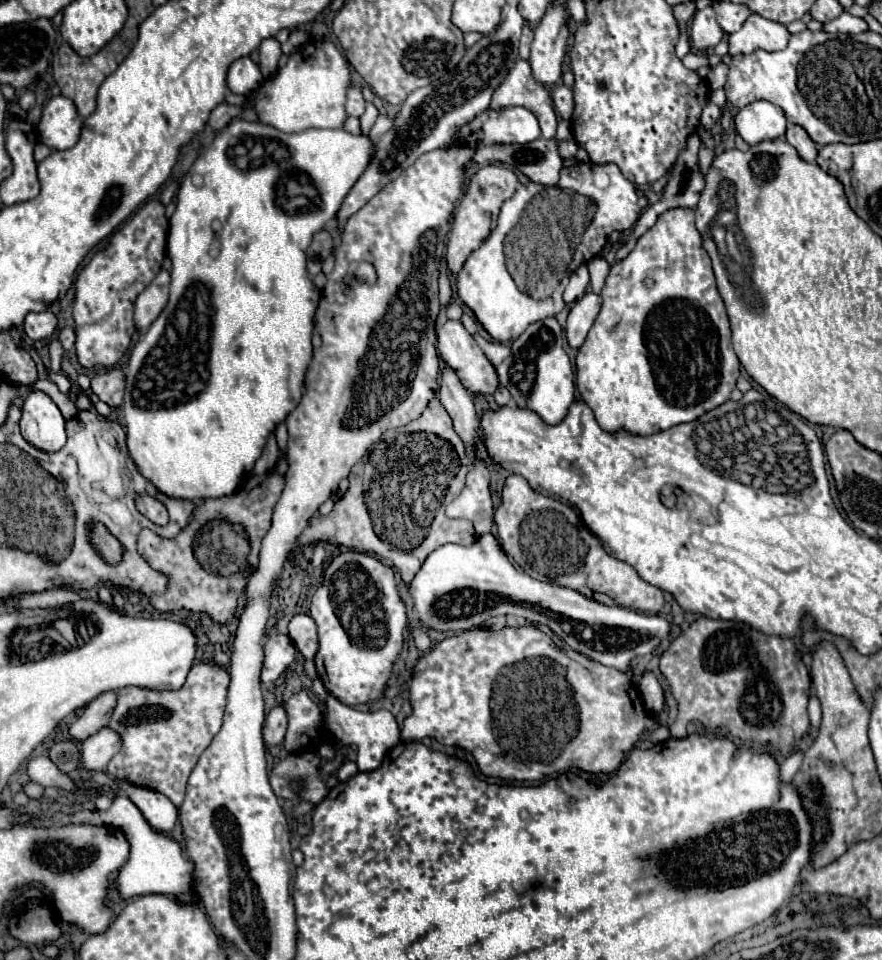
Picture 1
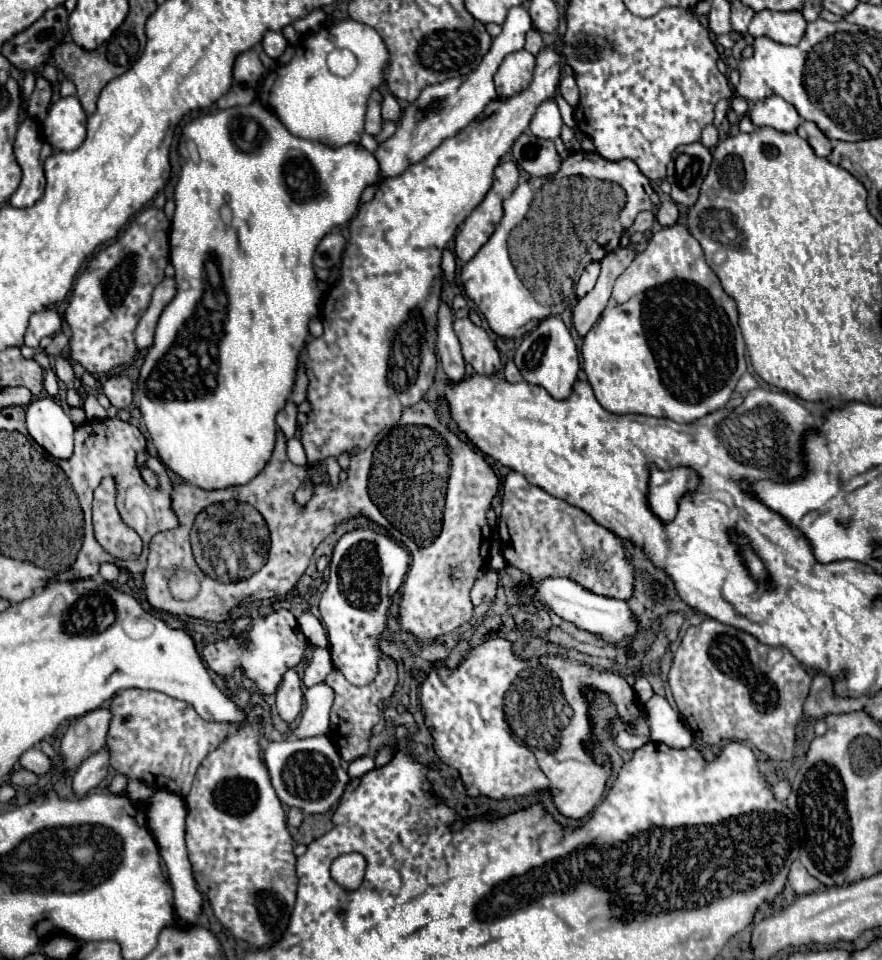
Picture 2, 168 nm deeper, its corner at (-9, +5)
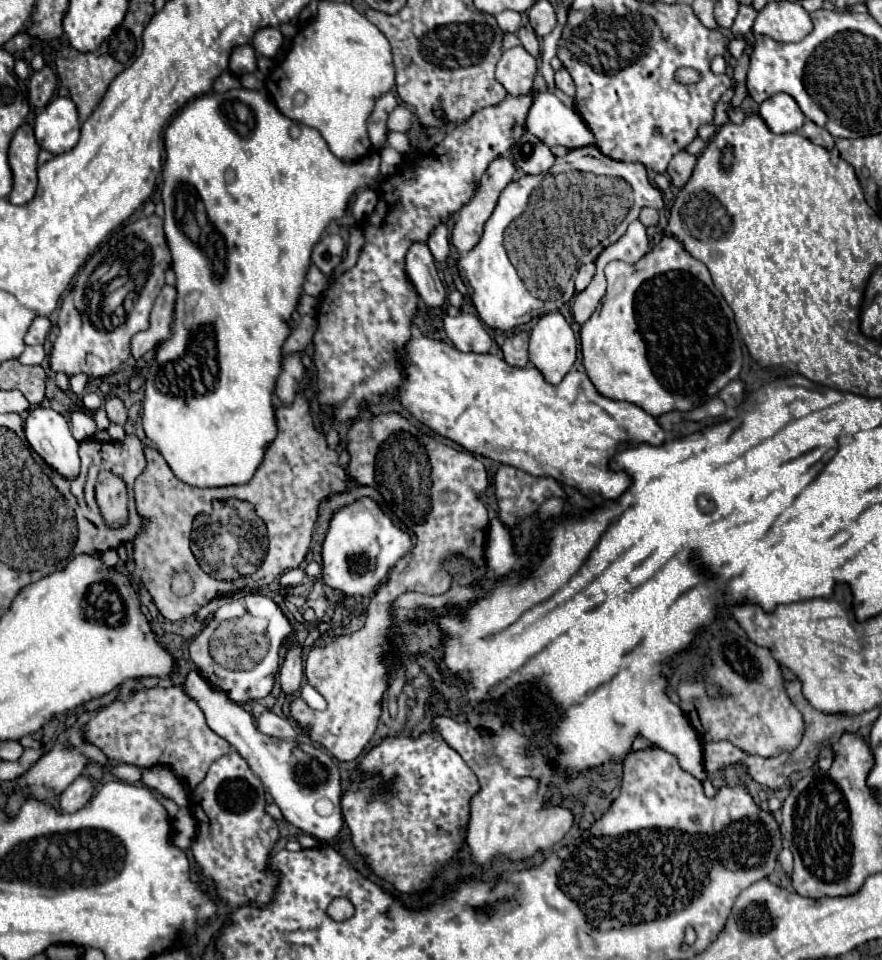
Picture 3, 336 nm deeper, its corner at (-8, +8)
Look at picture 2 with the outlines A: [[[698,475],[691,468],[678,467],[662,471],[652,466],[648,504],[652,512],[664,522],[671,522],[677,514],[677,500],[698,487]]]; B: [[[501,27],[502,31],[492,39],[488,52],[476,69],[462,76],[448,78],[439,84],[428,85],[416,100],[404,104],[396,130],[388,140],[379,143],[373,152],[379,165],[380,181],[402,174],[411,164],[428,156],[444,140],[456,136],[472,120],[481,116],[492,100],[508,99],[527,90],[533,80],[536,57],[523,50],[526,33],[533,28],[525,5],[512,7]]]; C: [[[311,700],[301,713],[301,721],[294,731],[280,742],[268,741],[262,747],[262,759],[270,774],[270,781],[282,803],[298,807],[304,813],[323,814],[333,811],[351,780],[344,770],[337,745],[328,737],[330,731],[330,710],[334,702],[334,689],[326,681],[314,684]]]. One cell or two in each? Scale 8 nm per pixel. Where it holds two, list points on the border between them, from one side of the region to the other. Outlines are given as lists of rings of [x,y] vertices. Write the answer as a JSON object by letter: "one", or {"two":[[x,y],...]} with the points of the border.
{"A":"one","B":{"two":[[522,49],[510,53],[499,64],[493,75],[495,92],[499,98]]},"C":{"two":[[327,735],[308,736],[289,737]]}}

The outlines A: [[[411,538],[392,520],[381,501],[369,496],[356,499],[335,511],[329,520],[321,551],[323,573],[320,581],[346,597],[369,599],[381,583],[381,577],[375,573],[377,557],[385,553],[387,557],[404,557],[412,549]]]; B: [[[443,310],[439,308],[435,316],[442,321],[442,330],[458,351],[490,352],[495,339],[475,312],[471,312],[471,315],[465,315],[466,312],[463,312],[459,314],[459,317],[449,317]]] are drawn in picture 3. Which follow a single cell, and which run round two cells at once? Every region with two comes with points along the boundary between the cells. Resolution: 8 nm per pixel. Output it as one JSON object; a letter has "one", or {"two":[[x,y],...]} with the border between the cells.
{"A":"one","B":"one"}

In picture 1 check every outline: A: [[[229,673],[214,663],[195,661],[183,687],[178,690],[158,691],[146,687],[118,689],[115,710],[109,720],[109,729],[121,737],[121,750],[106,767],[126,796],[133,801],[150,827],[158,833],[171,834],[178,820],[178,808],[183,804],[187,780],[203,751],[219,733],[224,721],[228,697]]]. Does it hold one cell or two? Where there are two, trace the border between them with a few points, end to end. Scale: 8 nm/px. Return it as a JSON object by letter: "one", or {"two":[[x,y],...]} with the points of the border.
{"A":{"two":[[117,781],[124,779],[135,785],[161,792],[178,807]]}}

